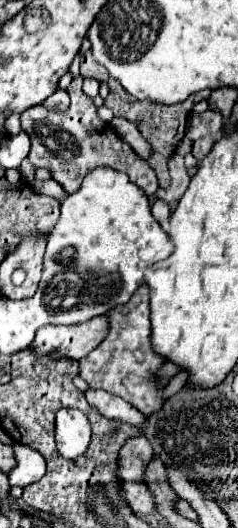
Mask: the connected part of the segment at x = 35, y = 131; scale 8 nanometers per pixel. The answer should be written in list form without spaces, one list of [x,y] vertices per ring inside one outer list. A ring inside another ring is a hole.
[[[82,75],[74,77],[68,87],[68,95],[70,95],[68,111],[60,113],[60,111],[50,111],[44,105],[38,105],[20,115],[22,131],[30,135],[30,143],[32,143],[28,153],[30,163],[34,167],[48,169],[52,179],[58,181],[66,193],[78,191],[88,171],[96,167],[112,167],[116,171],[126,173],[146,195],[154,195],[158,189],[158,179],[154,175],[154,169],[146,161],[138,159],[132,147],[114,131],[112,125],[104,123],[98,117],[92,99],[82,93],[82,79],[84,79]]]

